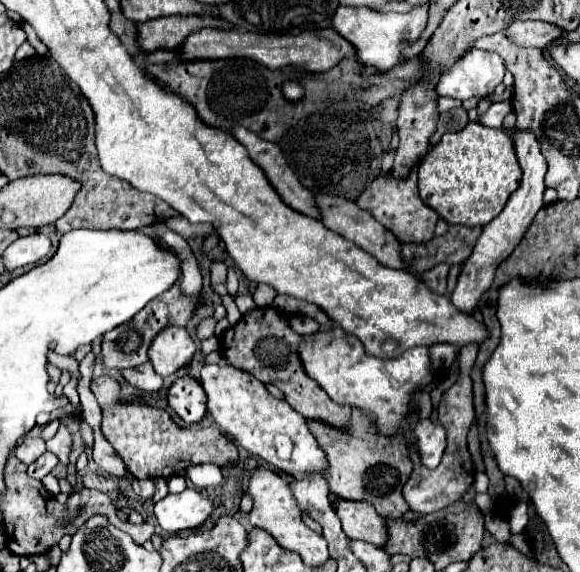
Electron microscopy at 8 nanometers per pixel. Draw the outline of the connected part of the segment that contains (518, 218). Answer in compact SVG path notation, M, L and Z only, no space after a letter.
M507 131L507 133L513 137L517 159L519 159L519 165L521 165L521 171L523 171L523 179L521 179L519 189L509 197L505 209L489 225L485 225L485 229L483 229L483 233L481 233L481 237L479 237L479 241L477 241L471 257L463 265L463 271L459 275L457 287L455 287L453 295L451 295L451 303L457 309L467 311L467 313L471 313L475 309L479 297L491 287L497 265L501 261L505 261L505 257L509 257L509 253L519 245L521 235L525 235L525 229L529 229L533 217L537 215L537 211L543 205L543 193L545 193L543 177L545 177L547 165L545 165L545 157L541 155L539 141L529 131L521 131L521 133Z

